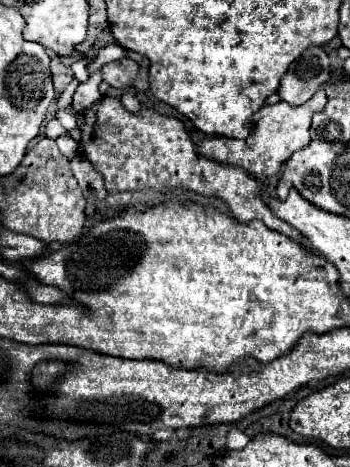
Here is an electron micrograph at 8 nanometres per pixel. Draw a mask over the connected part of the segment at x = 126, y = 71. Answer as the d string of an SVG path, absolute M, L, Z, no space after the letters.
M129 57L107 63L101 67L101 71L103 71L103 81L107 81L111 87L117 89L133 87L133 81L139 77L139 65Z

